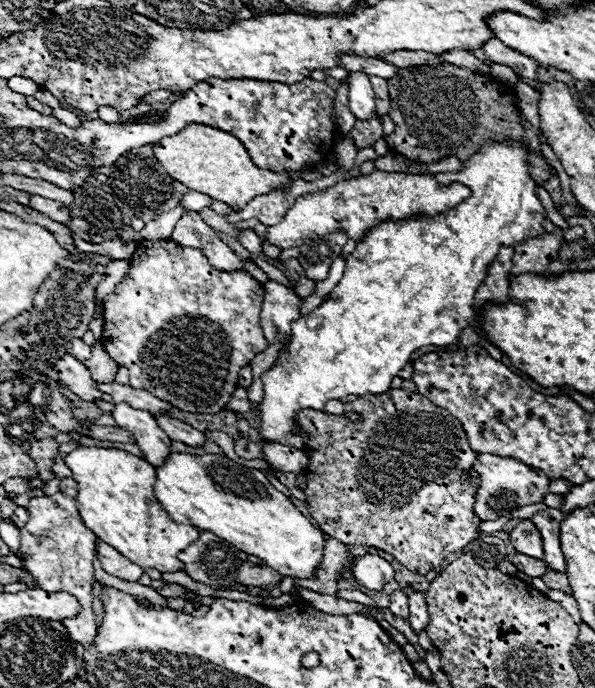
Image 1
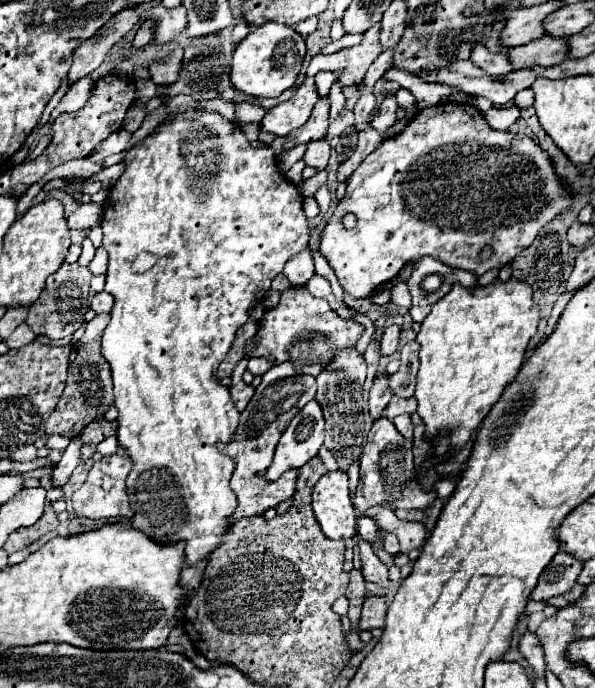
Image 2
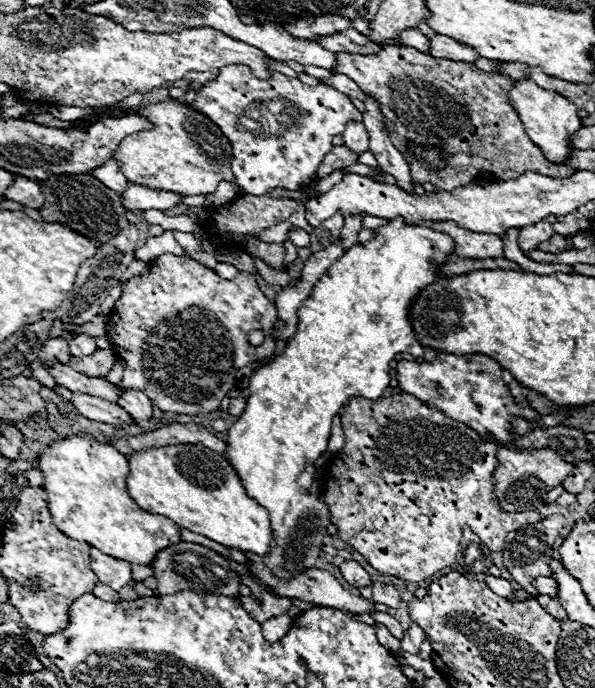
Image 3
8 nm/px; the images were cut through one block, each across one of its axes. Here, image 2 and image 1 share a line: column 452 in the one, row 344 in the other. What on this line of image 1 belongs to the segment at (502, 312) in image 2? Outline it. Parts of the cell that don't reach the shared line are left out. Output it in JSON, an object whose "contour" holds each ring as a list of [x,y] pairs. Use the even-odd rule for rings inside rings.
{"contour":[[[486,144],[482,148],[480,154],[474,154],[468,162],[464,162],[464,170],[456,173],[436,173],[436,182],[440,182],[442,186],[448,186],[448,182],[462,182],[464,186],[470,188],[472,196],[468,198],[468,202],[462,202],[460,206],[448,210],[448,214],[438,214],[436,218],[408,218],[404,222],[380,222],[378,226],[370,228],[362,240],[356,244],[356,250],[346,258],[346,270],[342,280],[338,282],[338,286],[330,292],[328,300],[324,300],[316,310],[312,310],[312,314],[308,316],[300,316],[296,322],[292,322],[292,336],[290,342],[286,344],[286,348],[280,352],[278,362],[274,368],[270,368],[266,374],[262,374],[262,382],[264,382],[264,398],[258,404],[260,410],[260,424],[258,424],[258,434],[262,436],[262,442],[280,442],[284,446],[296,448],[296,450],[304,450],[308,438],[304,434],[296,434],[294,432],[294,418],[300,410],[304,408],[312,408],[312,410],[324,410],[328,400],[340,400],[342,396],[354,394],[382,394],[390,388],[390,382],[394,376],[398,376],[398,372],[408,364],[410,354],[422,346],[448,346],[454,344],[458,334],[462,332],[462,328],[470,326],[474,320],[474,292],[478,288],[478,284],[484,280],[486,268],[492,262],[492,258],[496,258],[498,248],[500,246],[514,246],[526,238],[532,236],[540,236],[544,234],[542,230],[542,220],[546,218],[546,212],[542,208],[542,204],[538,202],[534,188],[536,184],[530,180],[528,176],[528,164],[526,164],[526,152],[520,144],[516,146],[506,146],[506,144]]]}

